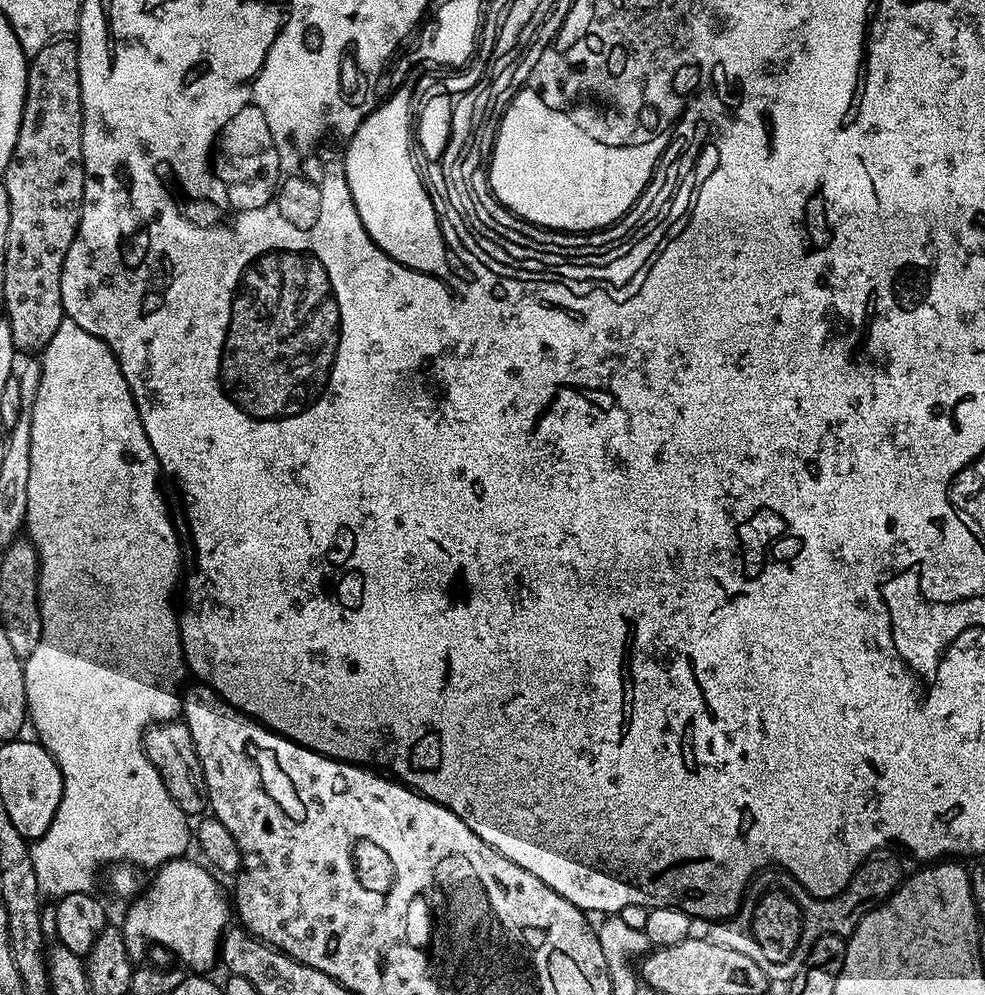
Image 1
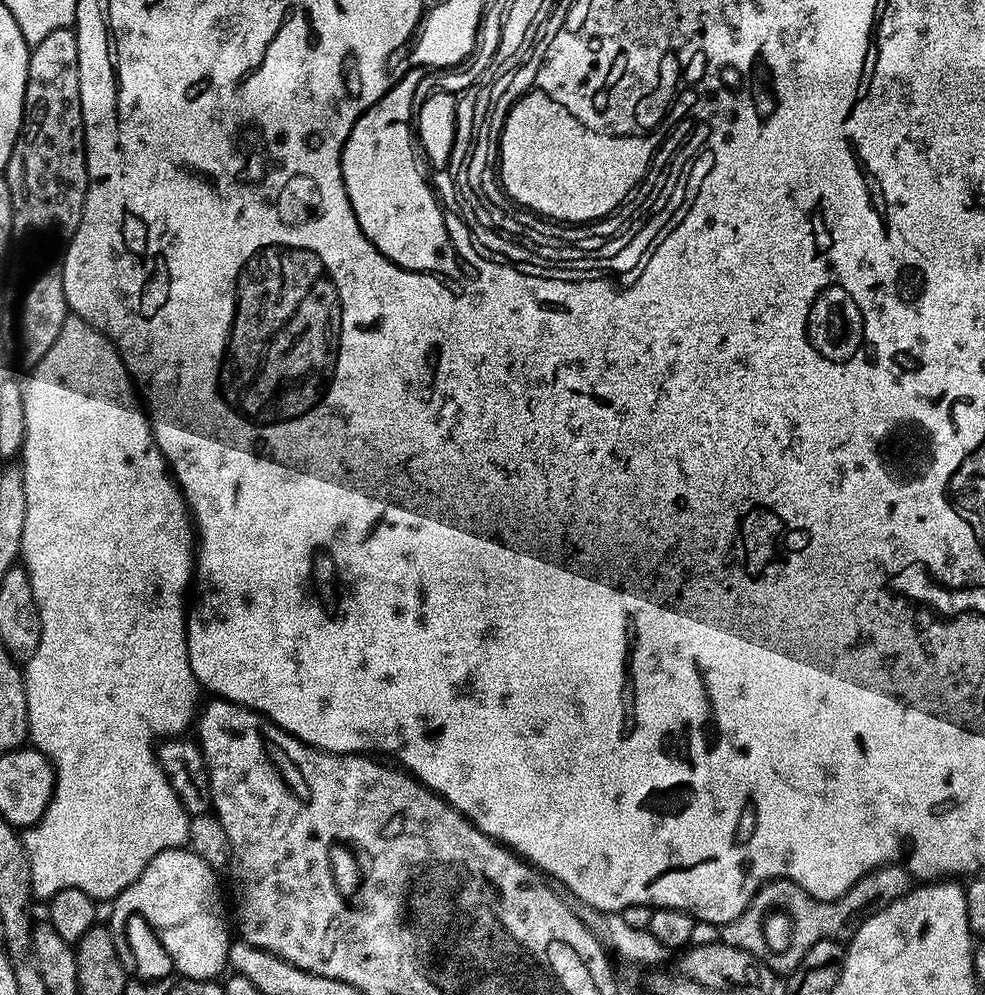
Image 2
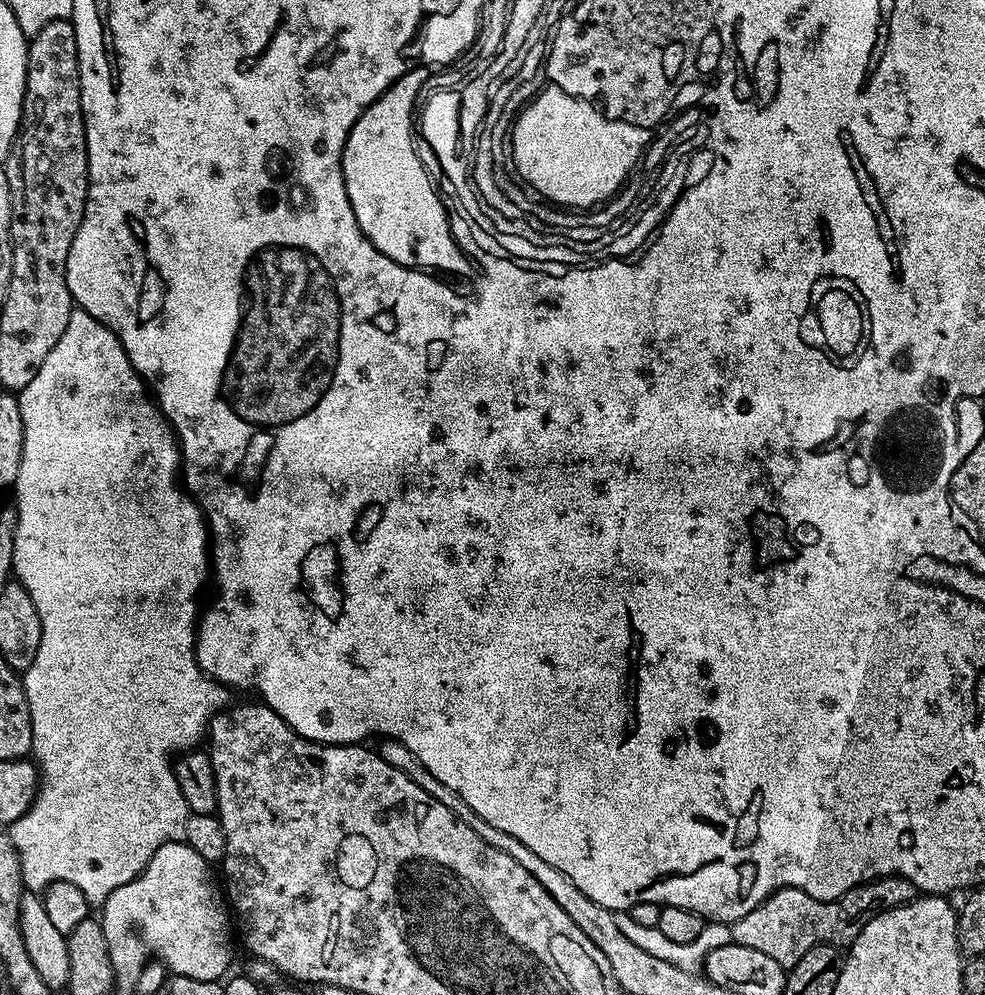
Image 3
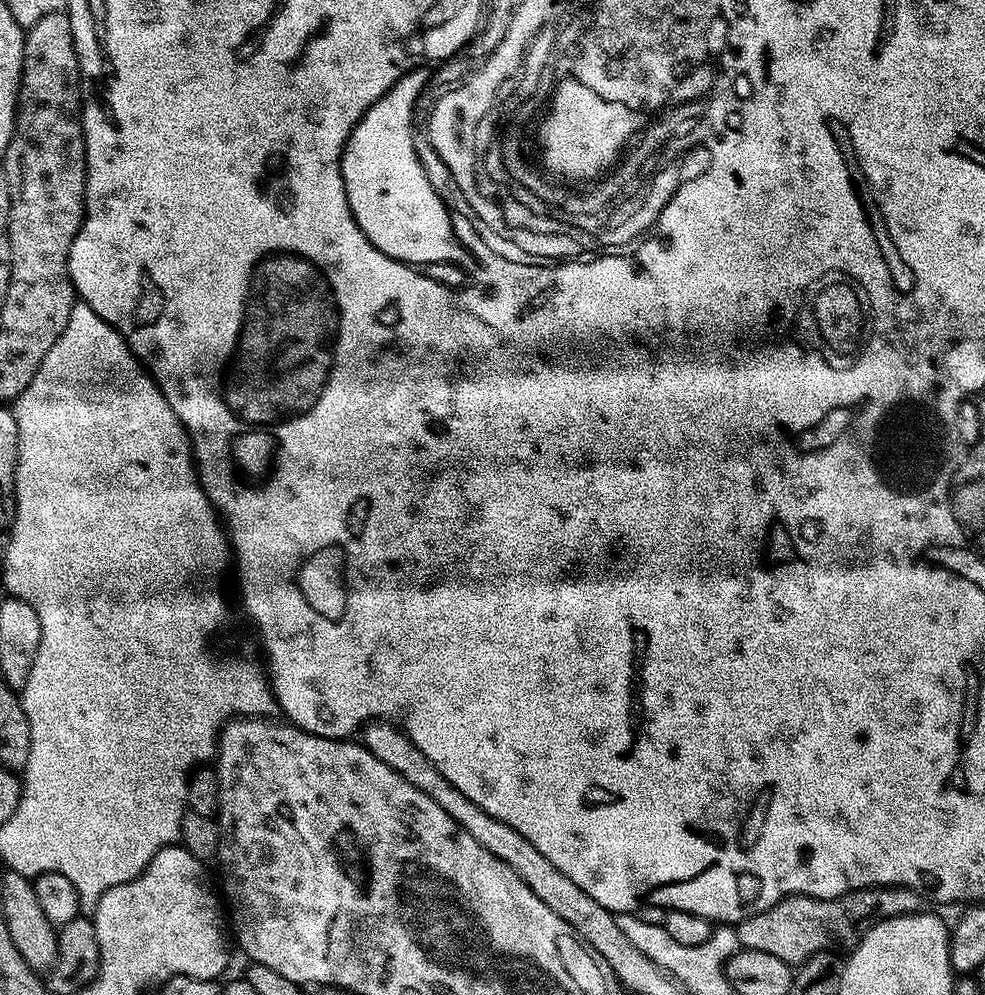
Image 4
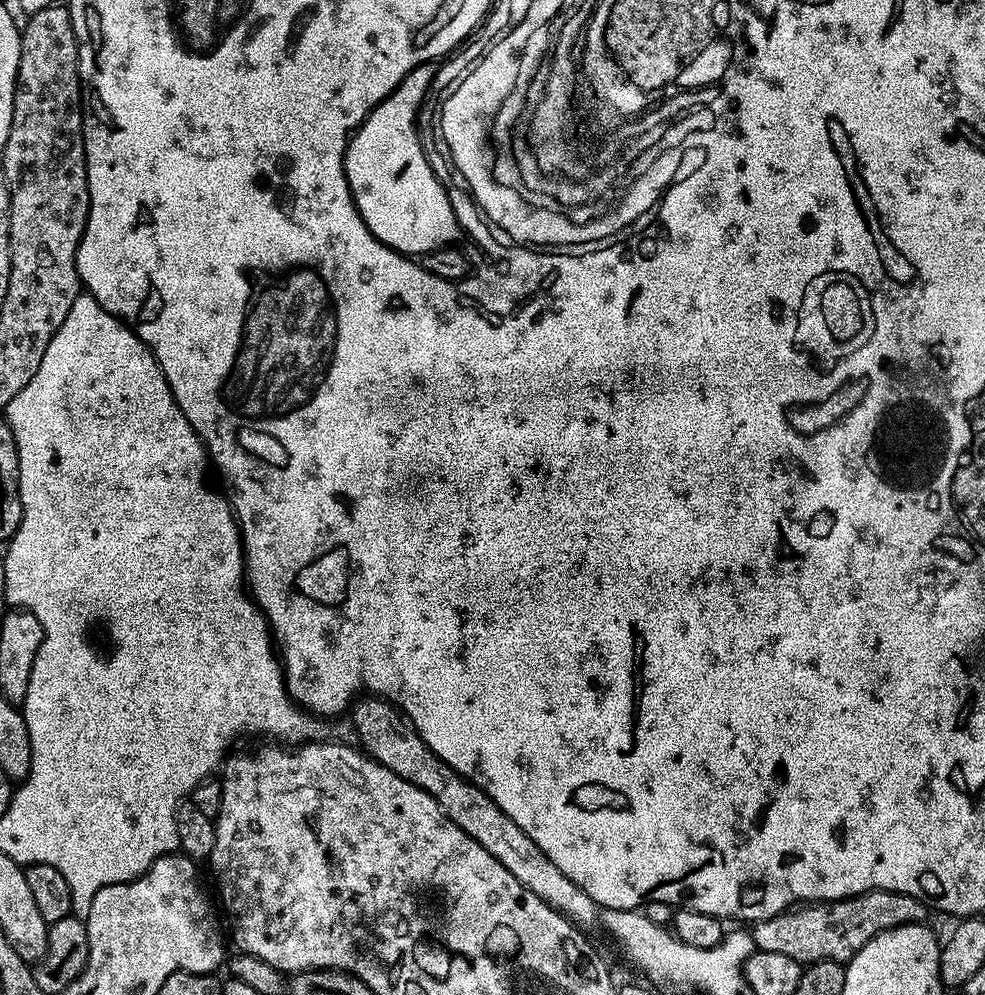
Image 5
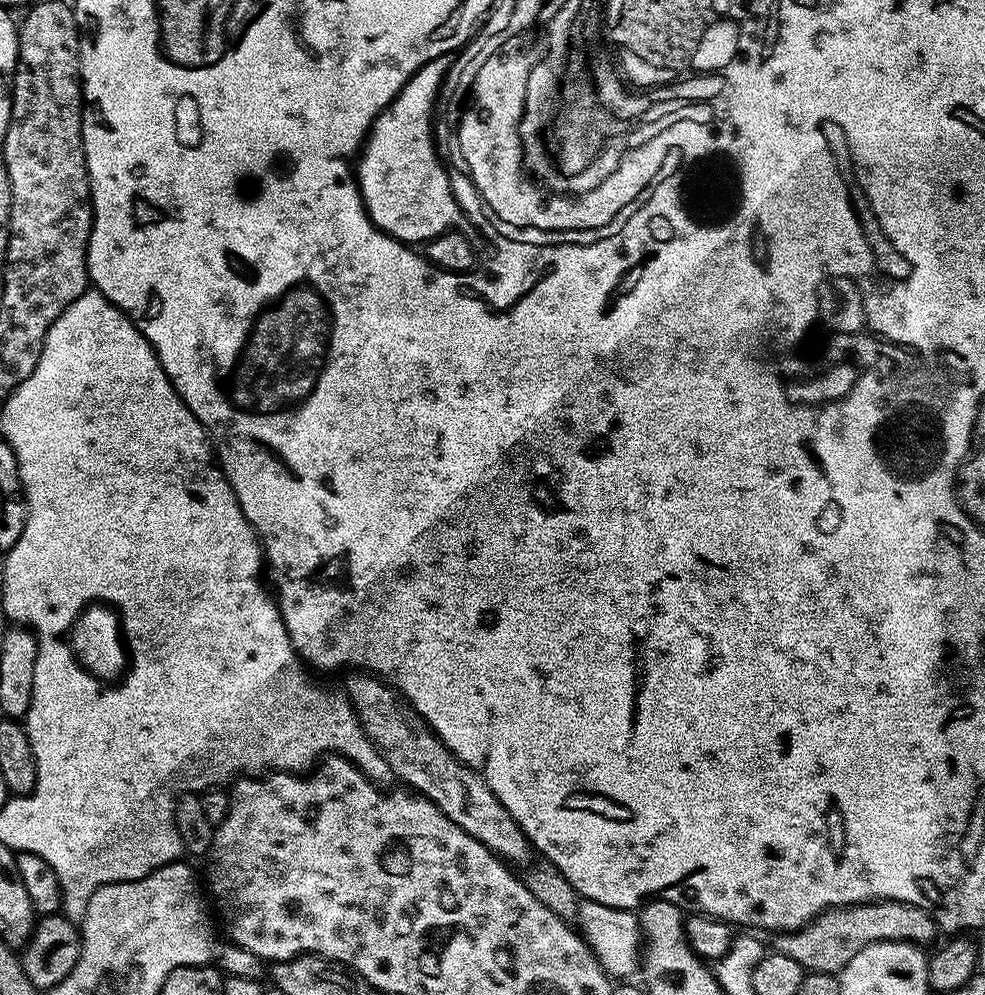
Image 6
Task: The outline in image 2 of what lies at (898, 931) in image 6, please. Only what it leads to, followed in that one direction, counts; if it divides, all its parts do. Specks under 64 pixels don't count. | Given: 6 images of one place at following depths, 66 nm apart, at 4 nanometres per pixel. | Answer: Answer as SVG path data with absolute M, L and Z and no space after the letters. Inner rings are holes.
M903 863L884 864L881 868L866 873L837 900L814 898L810 894L806 894L806 890L802 890L802 886L789 880L770 880L765 883L764 887L756 891L756 897L748 903L746 910L742 910L742 914L738 918L723 925L722 940L723 943L734 946L736 949L754 954L762 962L766 962L766 966L770 966L773 972L787 974L796 969L798 962L802 962L802 958L806 958L806 950L810 950L810 946L814 946L814 942L823 940L847 942L851 940L855 932L862 926L862 922L866 922L866 918L878 914L878 910L890 906L890 902L905 896L913 886L914 877ZM778 911L787 915L792 923L789 945L786 950L781 952L770 948L763 929L764 920L773 912Z

